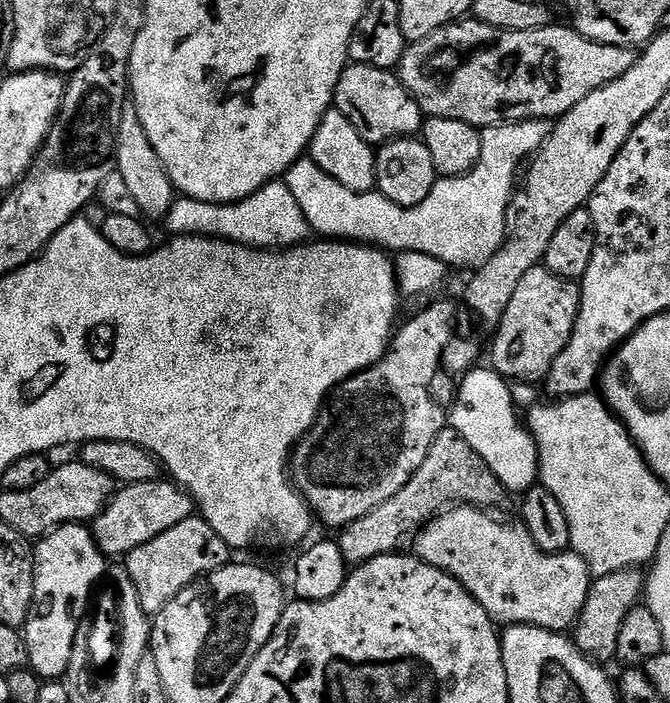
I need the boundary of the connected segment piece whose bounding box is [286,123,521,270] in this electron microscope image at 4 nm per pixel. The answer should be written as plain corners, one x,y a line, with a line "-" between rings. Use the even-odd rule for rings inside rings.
514,123
483,129
480,133
482,150
477,164
465,176
437,179
426,202
413,208
403,208
390,202
390,198
383,196
379,190
370,192
346,190
342,182
327,176
310,158
301,158
288,169
286,183
290,194
298,198
298,206
302,206
302,214
306,214
306,222
310,222
317,237
327,238
332,242
375,246
392,254
401,252
428,254
430,258
438,258
453,269
475,270
486,263
504,244
508,205
511,204
514,195
512,183
516,180
516,167
520,164
520,128
519,123

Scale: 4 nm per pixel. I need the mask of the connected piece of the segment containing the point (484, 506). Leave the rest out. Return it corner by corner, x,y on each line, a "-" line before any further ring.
451,426
443,428
434,438
434,446
430,446
430,454
426,454
426,462
418,466
416,473
382,506
378,506
370,514
355,520
339,533
338,543
344,559
349,565
359,566
375,556
386,556
395,553
404,543
411,541
420,529
431,523
443,512
457,506
467,506
481,510
493,510
504,504
506,489
500,485
498,478
470,450
470,446

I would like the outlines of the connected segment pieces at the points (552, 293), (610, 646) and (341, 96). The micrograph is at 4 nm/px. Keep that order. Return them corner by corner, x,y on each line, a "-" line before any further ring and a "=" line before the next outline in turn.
541,266
525,274
510,298
510,306
495,325
496,341
492,344
491,367
505,380
543,381
552,368
552,363
562,354
570,342
574,322
580,309
580,284
563,280
=
627,568
618,574
610,574
593,579
592,589
588,591
586,602
582,606
579,618
574,625
574,643
583,656
597,662
616,660
618,650
618,633
622,630
622,622
626,622
626,614
641,603
646,592
646,576
640,568
=
349,63
345,67
336,87
334,108
347,118
358,134
362,134
366,143
373,146
415,137
423,129
426,119
418,102
405,90
404,83
395,71
372,68
368,64

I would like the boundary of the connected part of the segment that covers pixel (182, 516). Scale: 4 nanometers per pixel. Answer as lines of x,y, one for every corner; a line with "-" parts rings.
160,480
129,484
121,487
105,505
103,512
91,525
92,536
105,557
127,557
138,546
158,538
166,530
178,526
178,522
193,519
192,497
175,483
164,484

